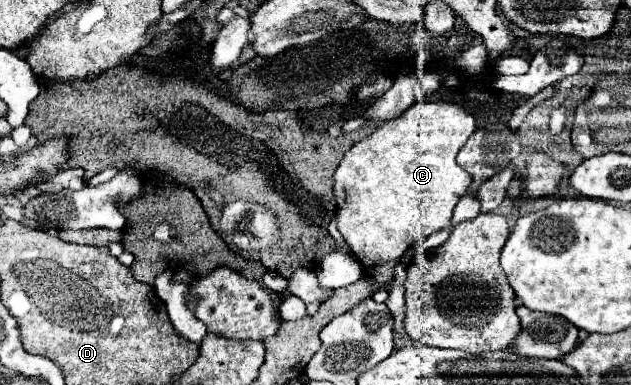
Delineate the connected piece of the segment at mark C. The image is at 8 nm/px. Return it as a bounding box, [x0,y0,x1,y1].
[335,101,475,289]

